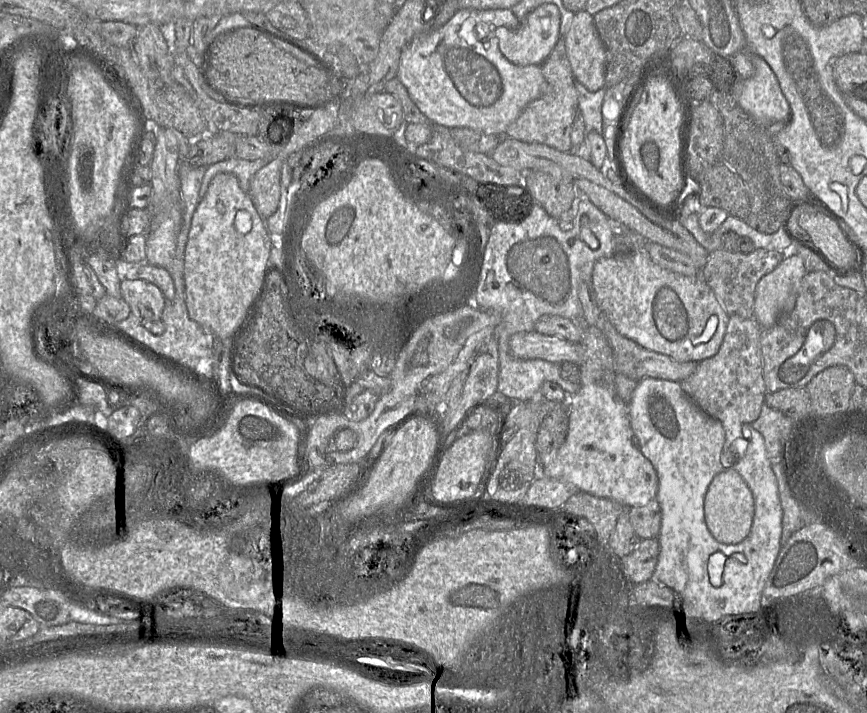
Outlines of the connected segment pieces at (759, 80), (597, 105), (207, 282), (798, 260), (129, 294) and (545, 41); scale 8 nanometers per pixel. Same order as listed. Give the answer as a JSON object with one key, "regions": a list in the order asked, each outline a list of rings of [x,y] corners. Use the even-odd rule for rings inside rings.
{"regions":[[[[751,53],[750,58],[753,75],[743,80],[736,74],[736,82],[730,92],[738,105],[760,125],[786,122],[791,109],[775,73],[759,55]]],[[[575,80],[575,87],[578,96],[578,111],[584,121],[586,135],[590,131],[602,134],[602,104],[606,93],[605,86],[598,91],[591,92],[583,84]]],[[[219,173],[210,181],[191,219],[183,256],[185,303],[189,316],[217,339],[228,340],[228,348],[240,338],[255,319],[261,301],[271,241],[262,217],[245,193],[238,179],[230,173]]],[[[793,255],[784,258],[774,270],[760,279],[755,290],[754,318],[759,322],[762,329],[773,327],[780,316],[794,306],[800,282],[806,273],[804,260],[799,255]]],[[[142,279],[121,281],[122,298],[142,323],[161,319],[166,304],[162,291],[151,282]]],[[[542,4],[531,11],[516,29],[499,27],[495,31],[501,53],[519,66],[541,65],[554,49],[560,33],[560,14],[554,4]]]]}

